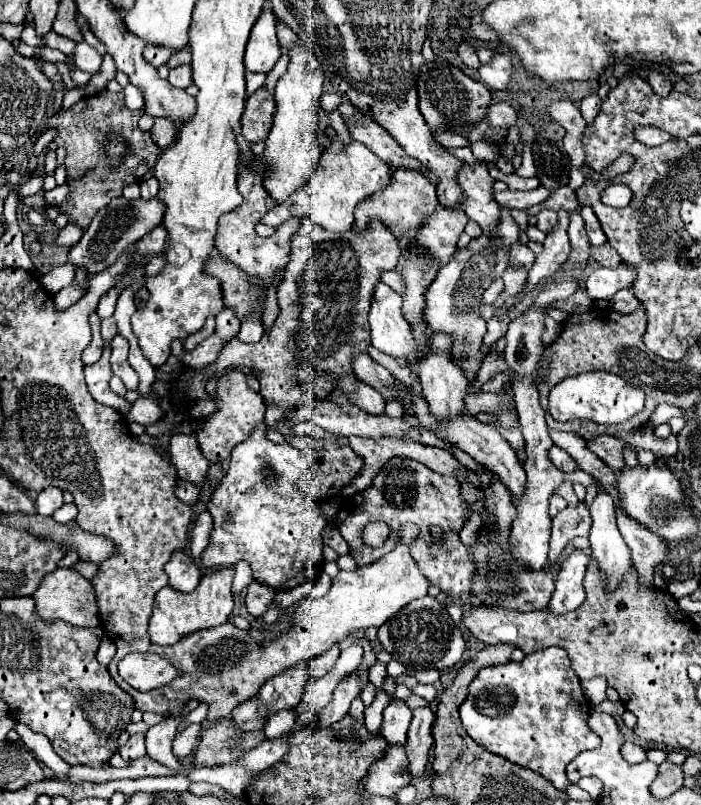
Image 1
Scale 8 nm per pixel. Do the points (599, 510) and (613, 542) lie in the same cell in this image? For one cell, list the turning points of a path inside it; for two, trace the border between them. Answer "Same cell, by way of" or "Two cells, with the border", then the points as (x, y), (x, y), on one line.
Same cell, by way of (604, 526)

